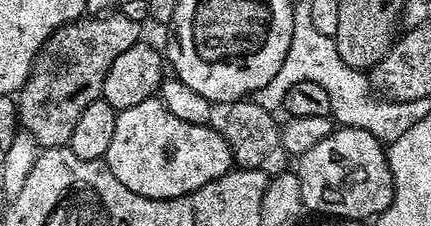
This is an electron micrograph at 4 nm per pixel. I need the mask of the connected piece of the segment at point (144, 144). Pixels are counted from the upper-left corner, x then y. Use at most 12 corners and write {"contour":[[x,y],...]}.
{"contour":[[161,100],[116,118],[105,164],[136,194],[171,200],[230,171],[210,124]]}

